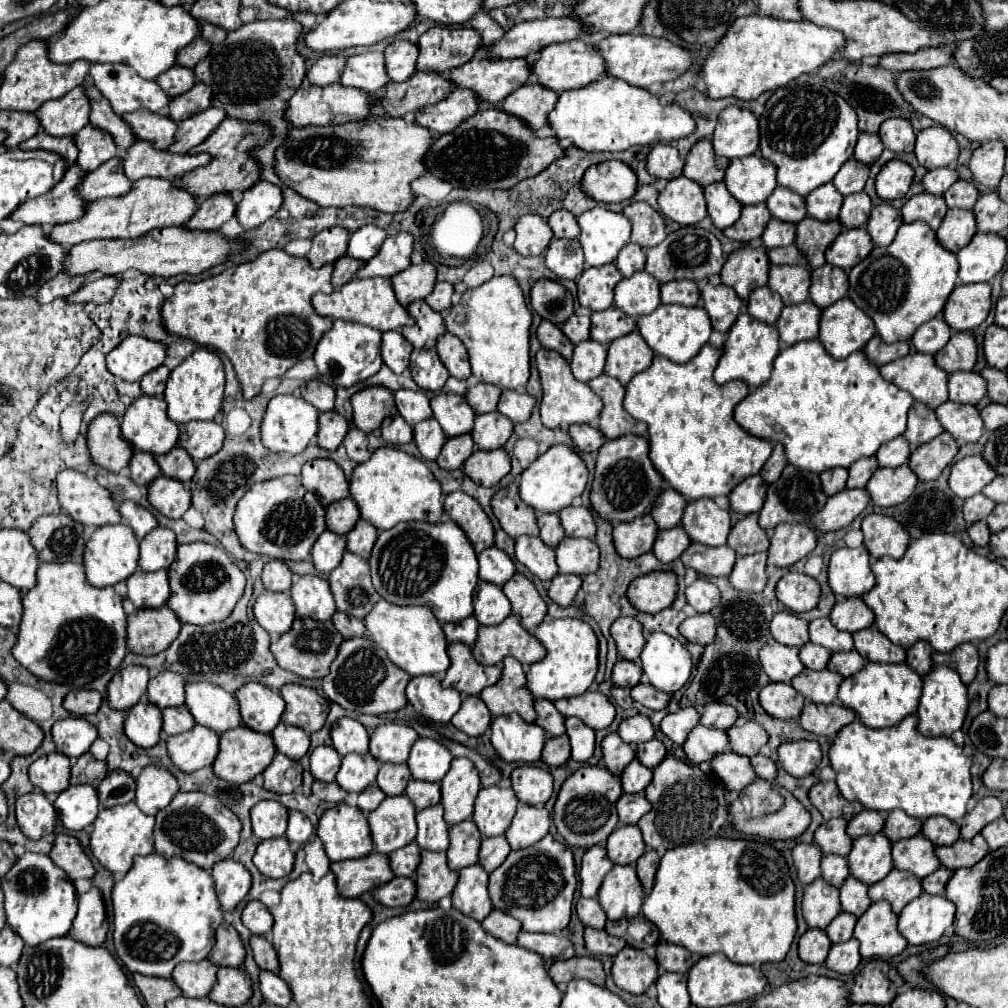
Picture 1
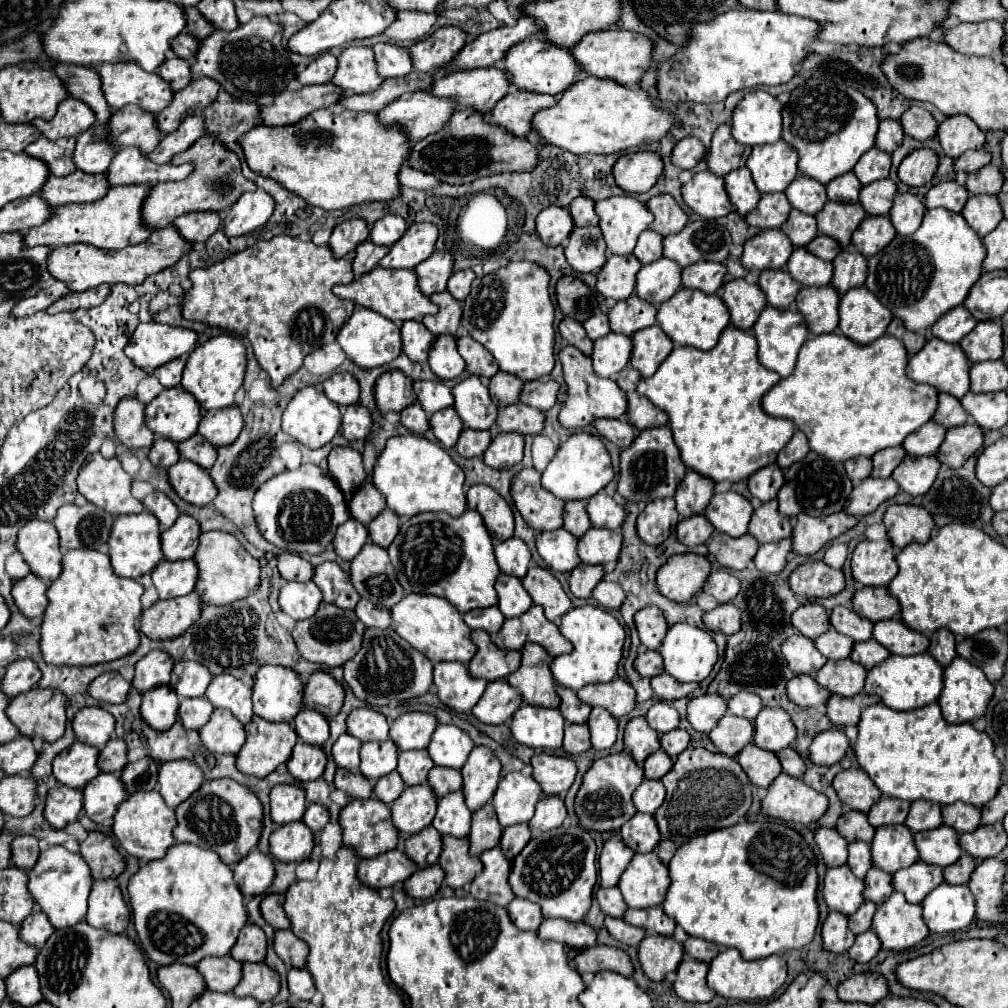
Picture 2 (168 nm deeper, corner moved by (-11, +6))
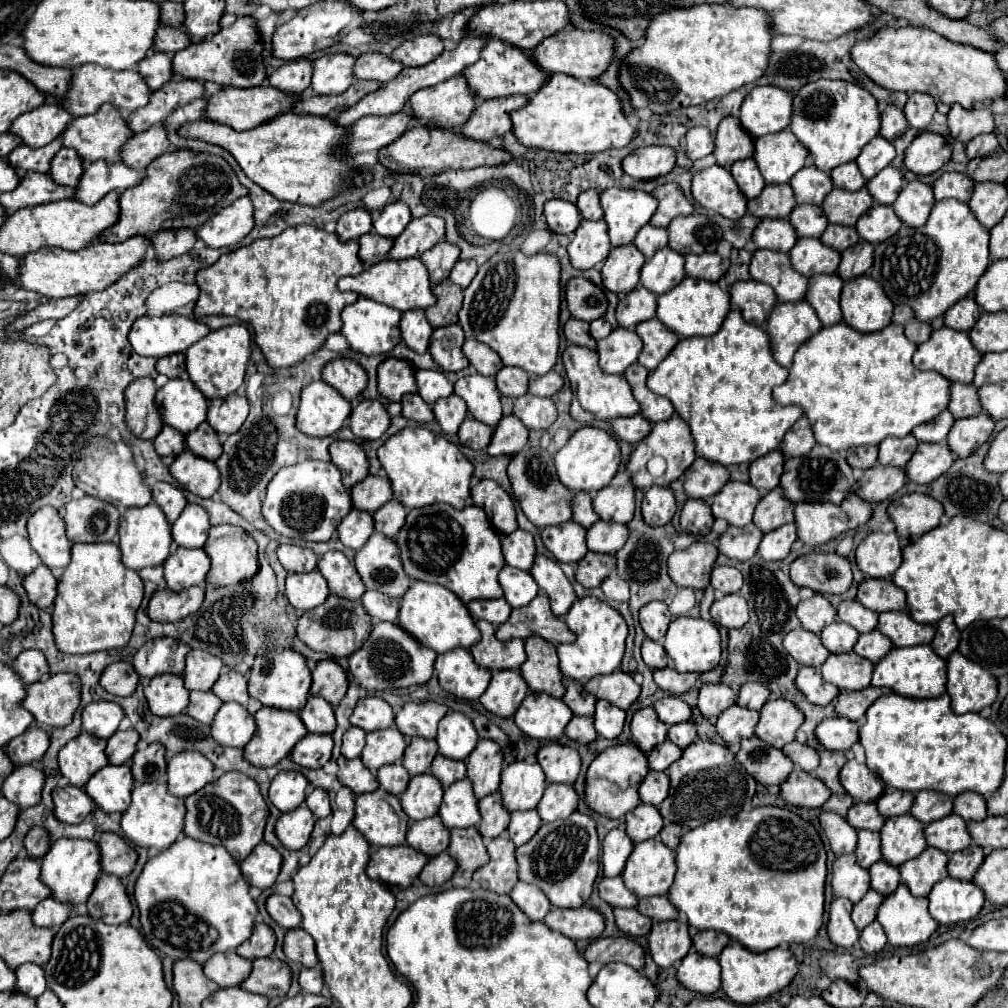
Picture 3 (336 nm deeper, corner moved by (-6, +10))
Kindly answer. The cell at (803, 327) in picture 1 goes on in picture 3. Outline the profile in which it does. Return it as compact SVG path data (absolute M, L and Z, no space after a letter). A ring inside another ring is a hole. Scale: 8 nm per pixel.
M823 273L809 279L809 289L805 299L813 305L825 327L841 321L841 307L839 307L841 289L843 281L841 277L837 277L837 273Z

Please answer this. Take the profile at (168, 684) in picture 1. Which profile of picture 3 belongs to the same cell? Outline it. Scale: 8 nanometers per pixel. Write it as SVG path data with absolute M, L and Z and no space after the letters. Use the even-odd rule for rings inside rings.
M193 649L187 655L187 667L185 667L185 689L193 691L209 691L215 681L219 679L219 673L223 669L223 661L211 653L205 653L201 649Z

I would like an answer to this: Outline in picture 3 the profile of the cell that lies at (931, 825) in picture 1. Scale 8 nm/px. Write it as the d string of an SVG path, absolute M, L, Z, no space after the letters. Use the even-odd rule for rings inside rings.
M961 793L959 797L955 797L955 807L953 813L961 815L965 821L983 821L987 817L987 805L985 805L985 797L979 793Z

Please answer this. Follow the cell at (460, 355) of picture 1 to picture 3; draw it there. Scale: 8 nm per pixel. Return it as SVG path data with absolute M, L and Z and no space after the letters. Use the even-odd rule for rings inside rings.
M475 339L465 341L463 353L469 359L469 363L477 369L477 373L481 373L481 375L495 375L503 367L501 357L491 347L487 347Z

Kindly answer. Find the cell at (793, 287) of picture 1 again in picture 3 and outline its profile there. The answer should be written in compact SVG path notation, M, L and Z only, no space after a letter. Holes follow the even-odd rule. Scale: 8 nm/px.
M801 237L789 253L795 271L803 273L805 277L817 273L835 273L841 261L841 253L837 249L831 249L815 237Z

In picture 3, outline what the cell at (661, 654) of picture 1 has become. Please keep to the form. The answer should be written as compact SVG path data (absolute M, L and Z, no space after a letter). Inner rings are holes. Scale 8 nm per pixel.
M677 617L671 621L665 643L663 643L665 651L669 653L669 657L673 659L673 667L681 673L689 673L689 671L711 671L713 667L719 665L721 661L721 635L719 629L713 621L705 621L705 619L693 619L693 617Z

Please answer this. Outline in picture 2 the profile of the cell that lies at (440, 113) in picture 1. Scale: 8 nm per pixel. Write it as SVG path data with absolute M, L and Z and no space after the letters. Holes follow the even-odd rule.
M428 91L414 93L408 99L400 97L394 105L388 105L378 113L384 123L400 123L408 131L412 141L420 141L432 133L444 129L454 111L452 99L436 97Z

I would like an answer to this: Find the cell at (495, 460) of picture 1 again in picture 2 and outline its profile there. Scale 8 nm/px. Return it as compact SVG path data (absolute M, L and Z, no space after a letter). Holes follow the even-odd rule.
M500 433L484 453L484 463L492 469L510 469L522 461L524 437L520 433Z

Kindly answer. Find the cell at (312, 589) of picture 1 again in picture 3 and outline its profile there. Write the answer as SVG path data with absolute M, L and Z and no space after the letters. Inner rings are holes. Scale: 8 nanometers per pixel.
M329 551L319 559L319 573L329 583L331 593L347 599L359 599L367 587L363 585L353 561L349 561L341 551Z

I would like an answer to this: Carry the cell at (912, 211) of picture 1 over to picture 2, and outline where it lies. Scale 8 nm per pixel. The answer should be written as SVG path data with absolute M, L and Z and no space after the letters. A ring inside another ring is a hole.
M942 181L934 187L930 187L930 191L924 197L924 205L926 209L934 209L934 207L944 207L952 213L960 213L962 207L968 201L968 191L966 187L958 185L956 181Z

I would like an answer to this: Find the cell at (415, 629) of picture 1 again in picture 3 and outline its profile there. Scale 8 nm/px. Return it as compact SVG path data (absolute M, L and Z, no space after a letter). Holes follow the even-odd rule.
M413 581L409 591L401 599L401 611L399 611L399 625L411 633L419 643L431 647L435 653L445 653L457 647L471 647L481 639L479 629L475 627L475 621L463 601L449 589L437 583L427 581Z

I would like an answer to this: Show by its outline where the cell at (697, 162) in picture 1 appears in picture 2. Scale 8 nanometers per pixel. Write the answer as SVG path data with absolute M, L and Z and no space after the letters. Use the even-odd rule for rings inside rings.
M726 123L714 131L706 165L708 165L708 171L716 173L718 177L724 177L734 169L744 167L748 155L750 155L750 149L744 149L744 145L736 145L736 141L732 141L730 125Z

